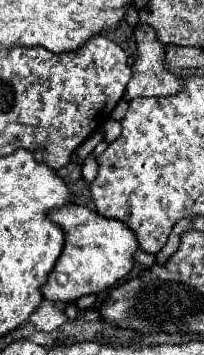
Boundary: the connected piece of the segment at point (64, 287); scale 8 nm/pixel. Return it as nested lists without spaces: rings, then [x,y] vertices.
[[[66,204],[60,210],[52,210],[50,218],[66,232],[66,244],[54,270],[42,286],[44,298],[52,302],[74,302],[88,294],[100,294],[116,286],[134,268],[138,242],[136,234],[132,234],[124,222],[104,218],[78,204]]]

